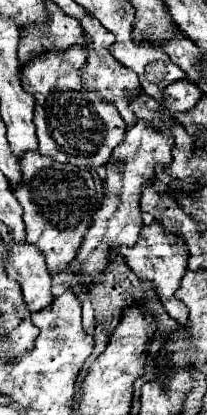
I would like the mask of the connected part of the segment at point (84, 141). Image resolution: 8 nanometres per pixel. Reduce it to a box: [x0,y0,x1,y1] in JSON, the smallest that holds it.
[20,46,126,170]

